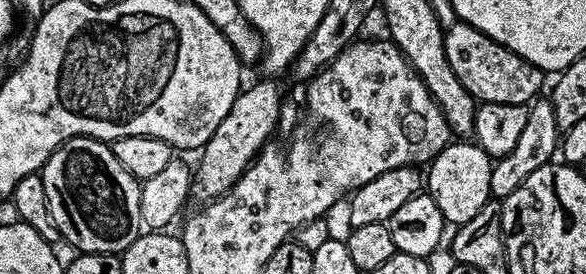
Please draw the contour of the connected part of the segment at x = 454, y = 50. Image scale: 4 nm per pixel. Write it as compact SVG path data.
M458 22L445 29L445 53L447 62L451 62L451 70L455 70L455 78L463 82L474 101L482 104L511 102L528 105L542 95L541 87L545 80L547 84L546 73L540 68L483 34L483 30L475 30L475 26L470 24Z

